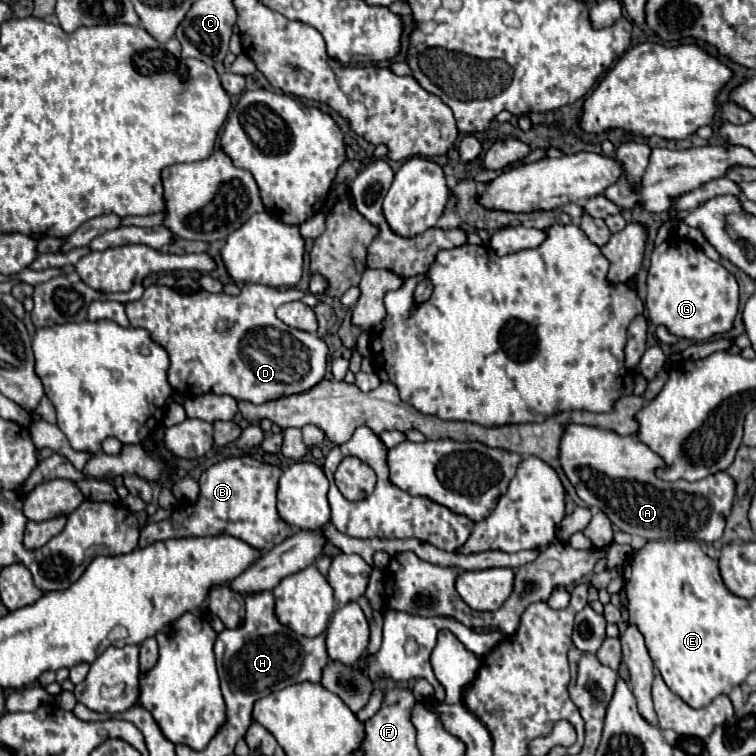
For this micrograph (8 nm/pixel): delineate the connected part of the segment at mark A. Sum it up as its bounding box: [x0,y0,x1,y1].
[559,424,735,542]

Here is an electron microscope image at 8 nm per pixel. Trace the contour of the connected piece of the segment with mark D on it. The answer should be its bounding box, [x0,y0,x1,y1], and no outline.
[125,284,327,405]

